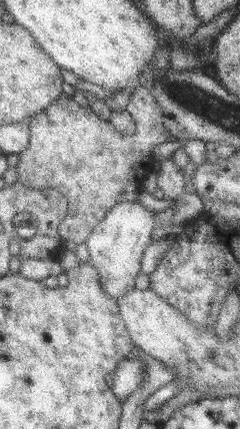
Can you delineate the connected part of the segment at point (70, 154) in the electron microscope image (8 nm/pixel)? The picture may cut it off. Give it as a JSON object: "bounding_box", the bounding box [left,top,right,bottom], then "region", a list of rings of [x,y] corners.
{"bounding_box":[18,83,176,245],"region":[[[152,83],[146,85],[144,93],[144,125],[134,135],[121,132],[111,120],[104,120],[92,107],[82,107],[73,97],[64,94],[54,105],[46,111],[36,115],[30,122],[32,124],[31,146],[20,155],[18,165],[19,181],[32,189],[58,189],[68,195],[71,200],[71,211],[62,228],[61,235],[66,241],[77,245],[87,244],[95,233],[96,227],[120,204],[136,203],[140,201],[142,182],[146,176],[154,171],[154,153],[156,147],[162,143],[173,141],[176,137],[166,125],[164,108],[159,104]]]}

